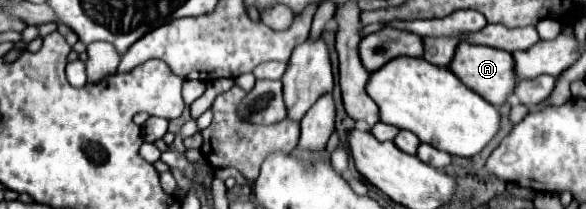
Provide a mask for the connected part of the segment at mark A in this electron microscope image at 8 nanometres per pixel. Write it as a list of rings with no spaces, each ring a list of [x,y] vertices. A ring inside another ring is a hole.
[[[461,41],[457,45],[457,53],[453,55],[453,61],[449,69],[475,93],[479,93],[485,101],[491,105],[499,107],[501,103],[507,101],[507,95],[515,89],[515,77],[513,77],[513,57],[507,51],[495,49],[495,47],[485,47],[485,45],[471,45]]]

